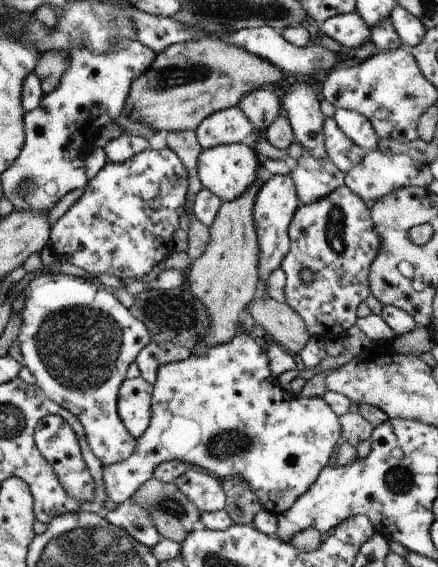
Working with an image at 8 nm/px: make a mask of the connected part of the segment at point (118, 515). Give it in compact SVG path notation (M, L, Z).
M132 499L118 505L106 517L112 526L126 530L142 546L151 548L161 540L161 535L155 528L147 511L136 505Z

